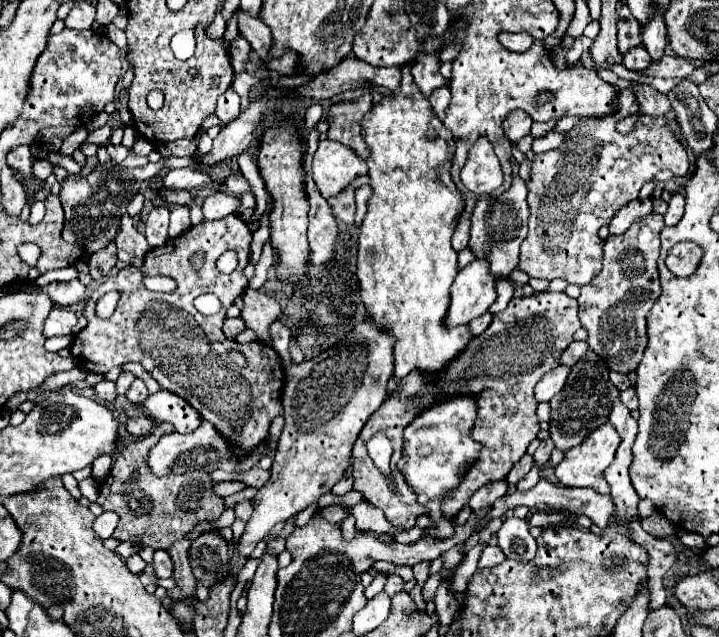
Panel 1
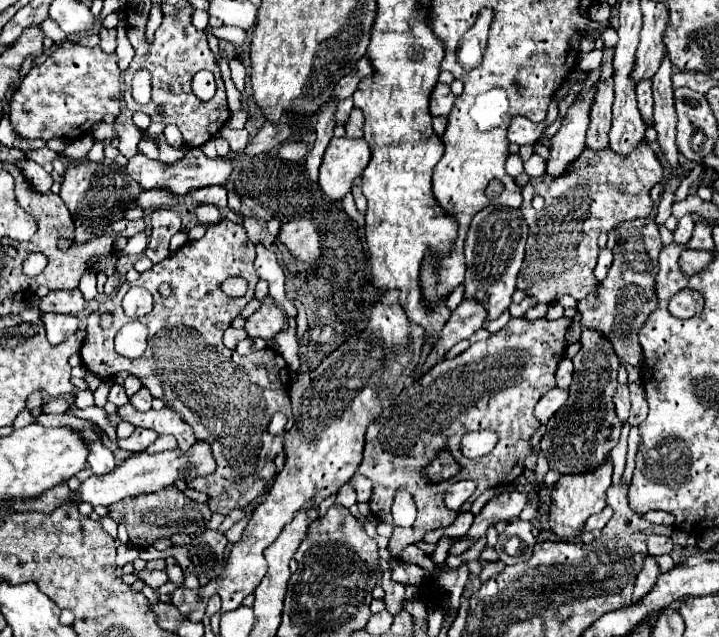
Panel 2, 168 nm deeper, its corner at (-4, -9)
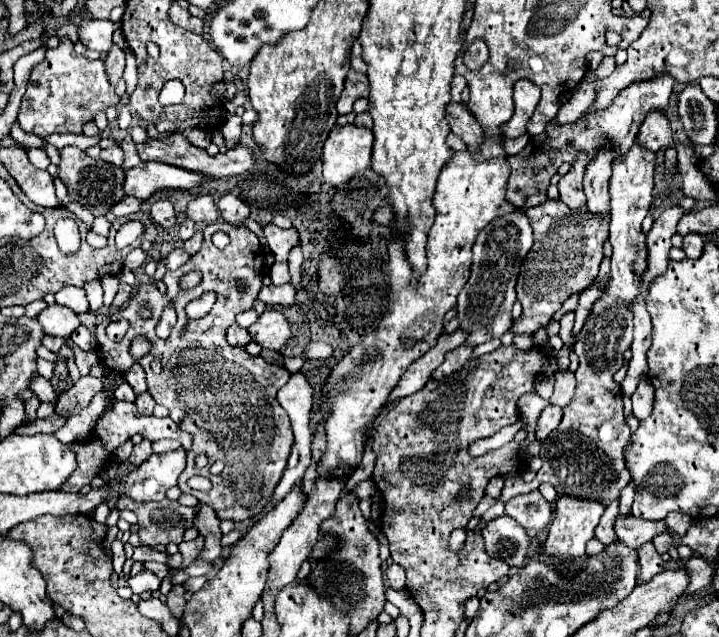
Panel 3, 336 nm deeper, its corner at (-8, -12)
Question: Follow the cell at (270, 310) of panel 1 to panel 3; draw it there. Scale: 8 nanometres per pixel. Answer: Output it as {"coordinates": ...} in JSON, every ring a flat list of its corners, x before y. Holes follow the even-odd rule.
{"coordinates":[[266,310,250,328,250,338,260,344,262,348,268,350,276,350,280,352,280,348,286,344,286,340,290,338,290,324,286,320,286,316,280,310]]}

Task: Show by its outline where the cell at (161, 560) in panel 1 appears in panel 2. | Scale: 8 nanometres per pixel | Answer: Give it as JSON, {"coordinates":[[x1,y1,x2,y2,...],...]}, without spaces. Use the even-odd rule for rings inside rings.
{"coordinates":[[140,571,138,573,140,579,146,581,146,585,150,585,152,589,158,589,160,585,168,583,168,577,166,577,166,571]]}

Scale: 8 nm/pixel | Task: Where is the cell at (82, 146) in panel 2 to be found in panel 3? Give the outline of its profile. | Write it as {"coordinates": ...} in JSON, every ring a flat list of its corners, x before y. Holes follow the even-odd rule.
{"coordinates":[[30,148,30,150,28,150,28,158,30,158,30,162,32,162,32,166,34,166,36,170,46,170,48,164,50,164,46,152,40,150,40,148]]}

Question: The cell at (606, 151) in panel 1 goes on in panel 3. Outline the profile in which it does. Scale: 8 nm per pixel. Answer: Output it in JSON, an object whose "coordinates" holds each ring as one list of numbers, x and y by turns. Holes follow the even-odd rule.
{"coordinates":[[548,200,548,204,528,208,524,214,534,228,534,246,526,254,516,282,516,294,524,312,512,322,510,330,512,334,532,336,552,320,554,312,558,312,572,294,580,294,598,276,602,244,608,240,608,218,586,210,578,216,562,200]]}

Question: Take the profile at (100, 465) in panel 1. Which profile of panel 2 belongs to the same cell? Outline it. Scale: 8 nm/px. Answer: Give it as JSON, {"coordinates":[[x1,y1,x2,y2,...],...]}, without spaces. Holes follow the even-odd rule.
{"coordinates":[[100,441,90,443,90,455,88,455,88,467,94,471,94,475,106,475,116,467,114,453,104,447]]}

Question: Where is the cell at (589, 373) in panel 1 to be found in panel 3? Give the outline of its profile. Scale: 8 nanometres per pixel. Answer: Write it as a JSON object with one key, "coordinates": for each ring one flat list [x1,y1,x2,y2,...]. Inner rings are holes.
{"coordinates":[[602,298,594,302,574,344,574,352,580,358,580,368,576,370,576,392,572,402,564,408,560,426,540,448,544,464,536,472,534,486,548,482,556,488,558,496,600,500,608,506,630,482,630,472,622,454,624,446,630,442,630,428,624,420,620,386,612,376,624,364,624,352,632,344,632,328,632,310,628,304]]}

